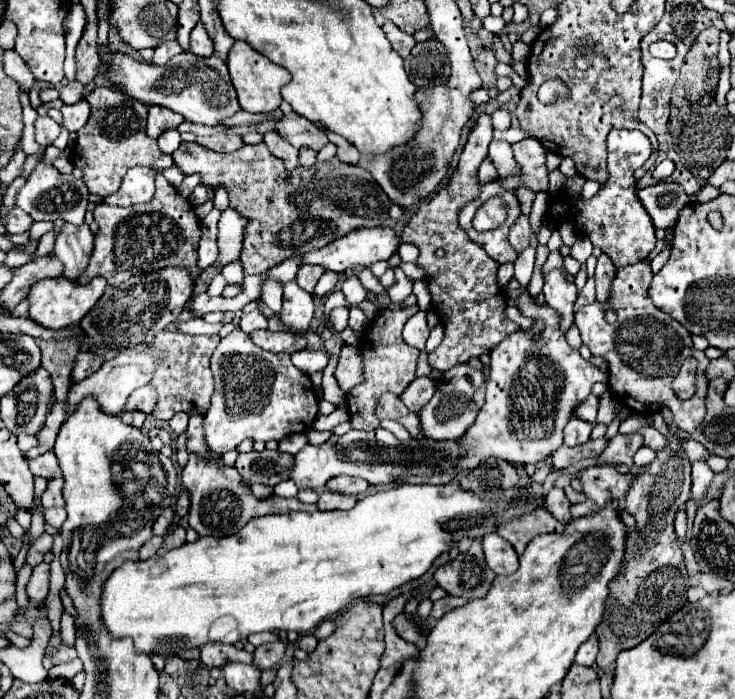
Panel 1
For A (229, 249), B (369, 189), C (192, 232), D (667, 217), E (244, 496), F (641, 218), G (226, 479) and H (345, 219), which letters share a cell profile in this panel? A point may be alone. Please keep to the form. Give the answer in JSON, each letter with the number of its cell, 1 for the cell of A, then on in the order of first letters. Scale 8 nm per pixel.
{"A":1,"B":2,"C":3,"D":4,"E":5,"F":6,"G":5,"H":2}

